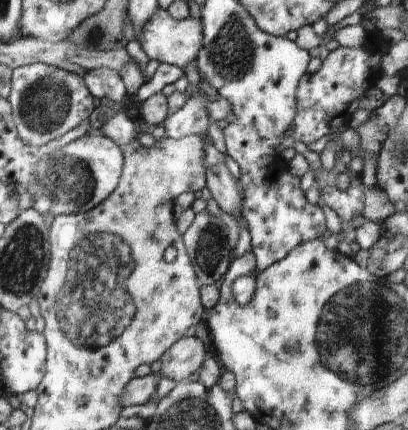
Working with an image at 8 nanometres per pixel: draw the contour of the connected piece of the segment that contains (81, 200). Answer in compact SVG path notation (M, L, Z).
M96 130L88 132L84 137L44 157L38 165L38 187L32 189L32 193L36 193L33 208L44 217L48 211L52 212L53 217L91 211L109 199L118 187L124 161L122 149L111 138Z

